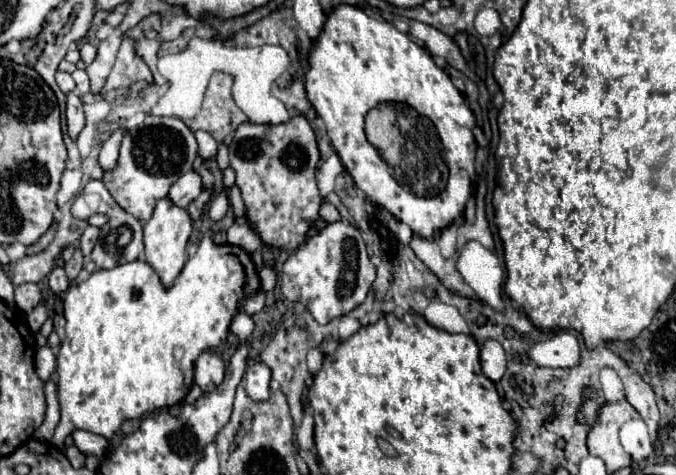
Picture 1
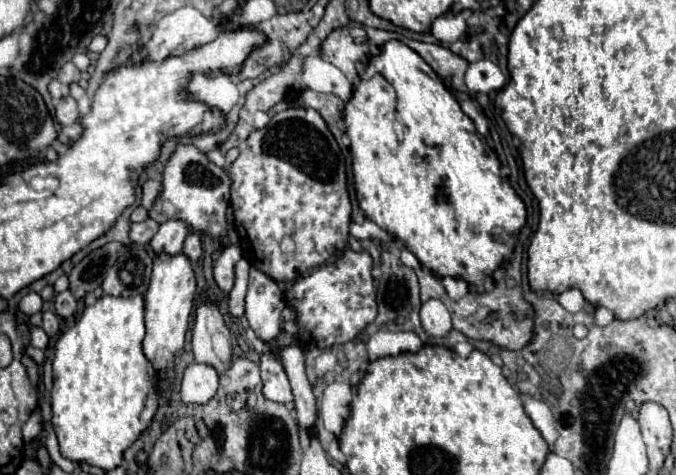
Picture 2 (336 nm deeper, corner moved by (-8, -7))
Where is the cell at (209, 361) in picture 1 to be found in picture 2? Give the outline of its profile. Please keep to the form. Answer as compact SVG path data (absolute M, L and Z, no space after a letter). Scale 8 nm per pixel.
M201 305L195 311L193 355L195 363L211 365L217 373L223 373L231 367L231 333L215 305Z

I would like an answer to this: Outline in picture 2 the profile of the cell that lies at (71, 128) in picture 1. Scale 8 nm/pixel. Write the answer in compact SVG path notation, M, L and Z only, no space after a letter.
M67 95L57 103L57 113L55 113L57 121L65 127L65 125L73 125L79 119L79 109L77 109L77 101Z

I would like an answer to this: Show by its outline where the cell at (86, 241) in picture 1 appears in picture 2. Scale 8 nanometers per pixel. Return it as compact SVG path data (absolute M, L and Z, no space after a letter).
M145 219L141 223L133 223L129 237L135 245L147 245L151 241L151 237L155 235L155 231L159 229L159 225L153 219Z

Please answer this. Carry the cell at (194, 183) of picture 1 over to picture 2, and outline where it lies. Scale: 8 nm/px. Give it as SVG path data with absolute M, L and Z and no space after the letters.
M171 219L159 225L159 231L155 233L155 237L151 239L151 247L155 249L155 253L181 253L183 249L183 241L189 233L189 227L185 221L181 219Z

